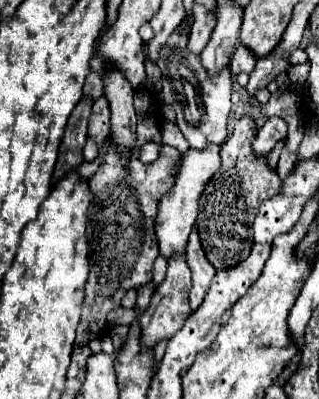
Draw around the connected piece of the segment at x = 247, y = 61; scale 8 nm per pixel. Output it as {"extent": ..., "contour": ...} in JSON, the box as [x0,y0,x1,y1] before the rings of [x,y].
{"extent":[230,45,256,75],"contour":[[[242,45],[236,49],[236,53],[232,55],[232,63],[230,63],[230,71],[236,75],[240,71],[246,71],[250,73],[256,65],[256,57],[252,57],[250,49],[244,49]]]}

